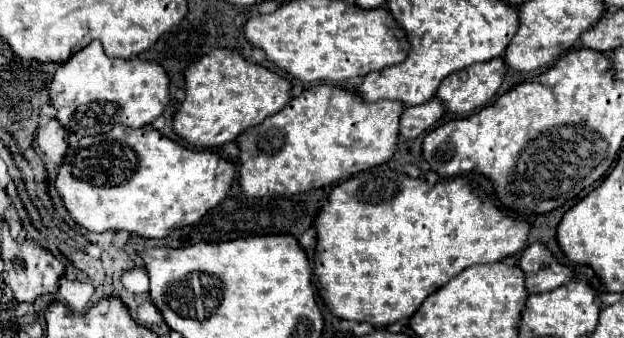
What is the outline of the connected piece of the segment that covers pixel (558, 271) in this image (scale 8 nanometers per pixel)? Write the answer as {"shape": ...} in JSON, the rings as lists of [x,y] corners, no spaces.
{"shape":[[[534,242],[524,250],[520,268],[526,272],[526,290],[530,294],[550,292],[574,278],[574,268],[558,262],[542,242]]]}

